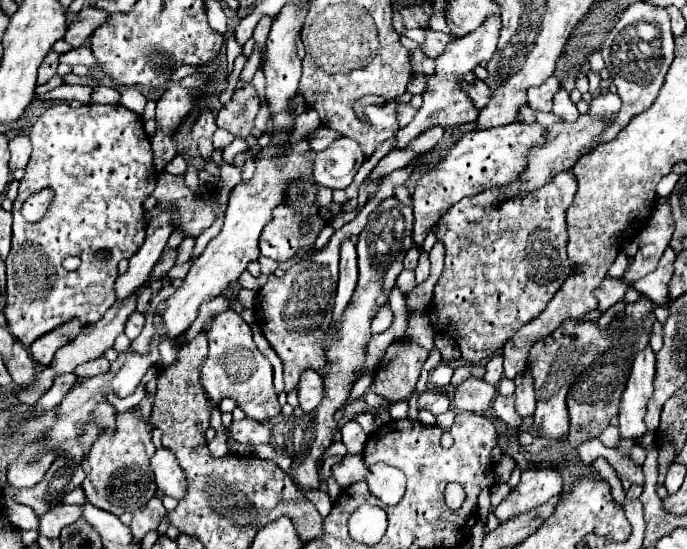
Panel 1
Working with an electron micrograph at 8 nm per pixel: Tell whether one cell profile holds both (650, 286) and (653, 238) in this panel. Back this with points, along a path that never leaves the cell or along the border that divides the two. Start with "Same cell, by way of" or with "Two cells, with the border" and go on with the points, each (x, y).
Two cells, with the border (632, 286), (637, 280), (643, 279), (657, 269), (659, 260), (663, 257), (665, 250), (670, 247)

